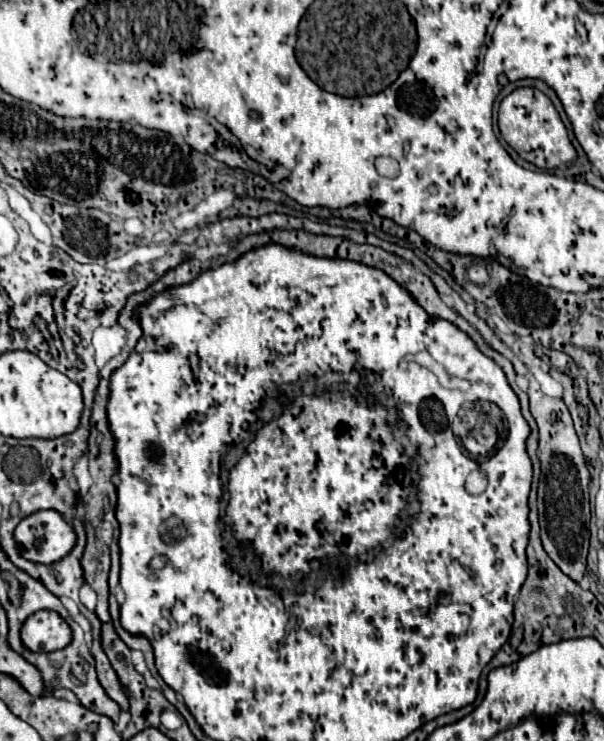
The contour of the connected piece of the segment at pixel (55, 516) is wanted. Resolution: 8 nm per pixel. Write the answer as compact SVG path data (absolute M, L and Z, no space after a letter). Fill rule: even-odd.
M41 510L23 518L13 536L21 556L37 564L57 562L75 546L73 528L55 510Z

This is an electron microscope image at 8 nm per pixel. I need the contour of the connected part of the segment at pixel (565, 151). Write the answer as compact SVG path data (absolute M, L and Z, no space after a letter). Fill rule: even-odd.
M517 88L499 106L499 130L505 142L527 162L537 168L551 170L559 166L571 166L577 152L567 136L567 128L559 118L553 102L537 88Z

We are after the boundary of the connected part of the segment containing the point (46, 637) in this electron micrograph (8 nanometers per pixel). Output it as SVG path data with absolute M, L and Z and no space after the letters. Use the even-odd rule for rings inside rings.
M39 610L25 620L21 628L21 642L31 652L61 650L71 642L71 628L57 612Z

